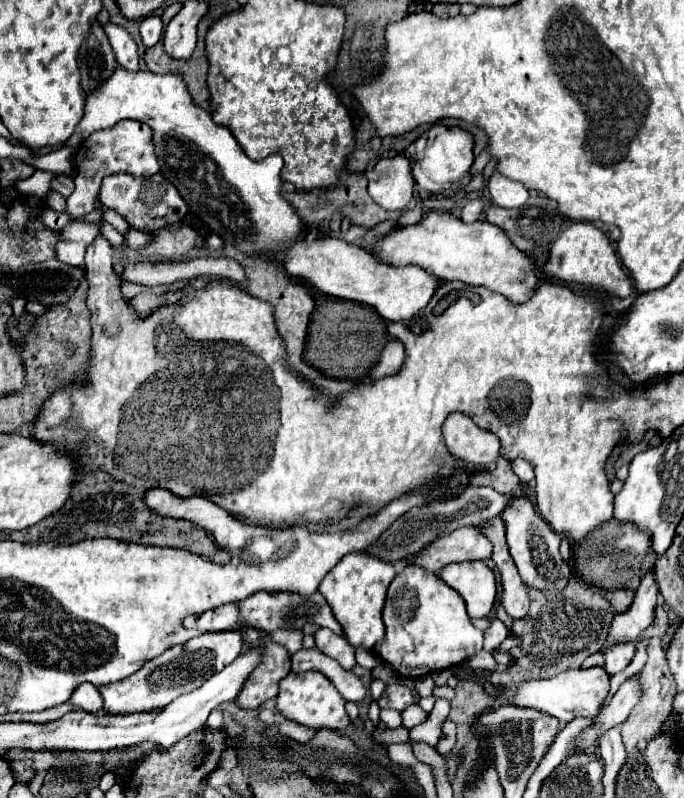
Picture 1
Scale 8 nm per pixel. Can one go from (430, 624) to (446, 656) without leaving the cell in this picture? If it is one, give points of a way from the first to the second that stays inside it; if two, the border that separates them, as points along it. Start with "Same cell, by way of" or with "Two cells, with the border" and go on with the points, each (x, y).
Same cell, by way of (440, 641)

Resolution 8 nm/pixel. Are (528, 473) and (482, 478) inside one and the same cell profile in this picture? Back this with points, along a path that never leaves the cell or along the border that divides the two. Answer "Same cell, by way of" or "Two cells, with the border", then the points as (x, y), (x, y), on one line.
Two cells, with the border (511, 461), (511, 467), (513, 468), (514, 474), (516, 474), (516, 476), (518, 476), (518, 478), (521, 481)

